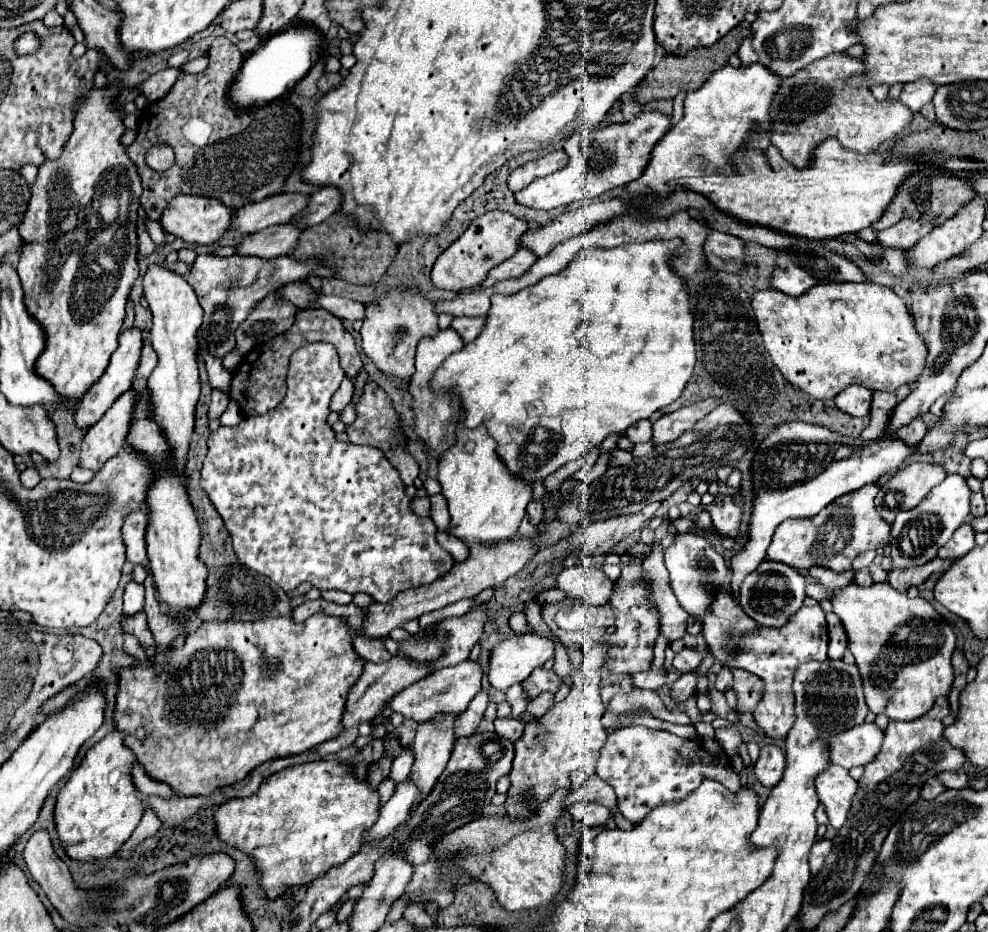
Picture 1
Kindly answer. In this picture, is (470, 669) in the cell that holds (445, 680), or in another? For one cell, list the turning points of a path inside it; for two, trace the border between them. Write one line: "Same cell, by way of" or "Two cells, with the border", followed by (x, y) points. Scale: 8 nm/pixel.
Same cell, by way of (447, 680)

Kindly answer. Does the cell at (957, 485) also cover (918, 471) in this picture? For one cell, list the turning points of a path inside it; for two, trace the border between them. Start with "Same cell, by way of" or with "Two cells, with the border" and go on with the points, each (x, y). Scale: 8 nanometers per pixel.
Two cells, with the border (892, 525), (900, 511), (912, 510), (915, 506), (918, 506), (935, 486), (938, 486), (945, 480), (948, 474)

